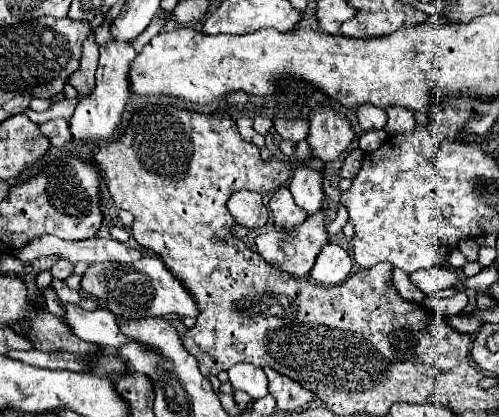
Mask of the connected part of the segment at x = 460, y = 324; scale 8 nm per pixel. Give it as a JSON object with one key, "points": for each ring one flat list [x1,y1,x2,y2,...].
{"points":[[454,315,454,317,448,317,448,321,456,331,462,331,462,333,472,333,482,325,480,321,470,321,466,315]]}

